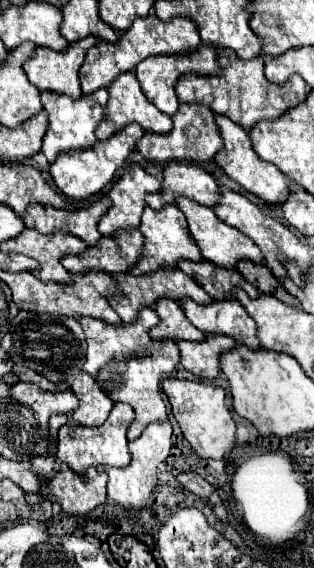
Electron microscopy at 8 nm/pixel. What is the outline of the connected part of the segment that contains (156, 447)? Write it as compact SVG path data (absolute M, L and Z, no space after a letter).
M169 420L149 424L143 434L129 442L129 452L131 452L131 464L127 468L107 468L107 466L97 466L97 470L107 472L109 482L107 482L107 496L115 500L121 506L127 508L143 508L145 502L149 500L153 488L157 486L157 472L159 464L167 460L171 450L171 424Z

